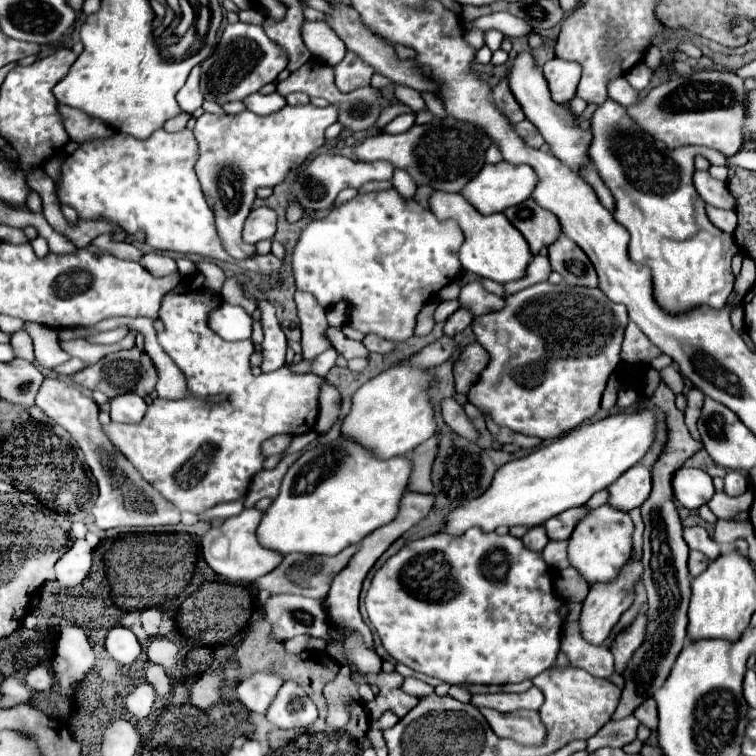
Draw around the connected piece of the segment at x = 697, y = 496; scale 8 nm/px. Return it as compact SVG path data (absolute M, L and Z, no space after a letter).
M680 468L672 478L672 492L674 492L674 498L684 508L694 510L712 498L714 486L712 486L712 478L704 470Z

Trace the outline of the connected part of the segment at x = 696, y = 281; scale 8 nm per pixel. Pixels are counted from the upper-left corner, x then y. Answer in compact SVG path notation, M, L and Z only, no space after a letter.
M610 98L592 116L592 136L588 156L616 200L616 222L630 232L628 256L652 272L658 306L668 314L682 314L696 306L724 308L734 284L730 260L738 246L730 234L712 226L704 212L704 200L694 190L692 174L698 148L668 150L644 134L628 118L626 108Z

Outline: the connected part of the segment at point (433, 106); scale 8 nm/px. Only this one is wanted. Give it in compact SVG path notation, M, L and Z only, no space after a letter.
M422 94L422 96L424 96L424 100L426 100L428 110L430 110L436 118L444 118L444 116L446 116L446 110L442 108L442 102L438 102L432 94Z

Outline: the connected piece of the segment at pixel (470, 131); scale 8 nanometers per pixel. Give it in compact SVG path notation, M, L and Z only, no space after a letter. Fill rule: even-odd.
M452 116L444 120L432 120L428 126L412 126L404 134L378 134L366 138L362 144L354 146L354 156L358 160L386 160L394 168L406 170L418 186L430 186L434 190L458 192L464 184L476 176L476 172L484 166L484 152L490 146L486 134L482 134L476 126L468 122L454 120ZM426 132L430 132L430 142Z

